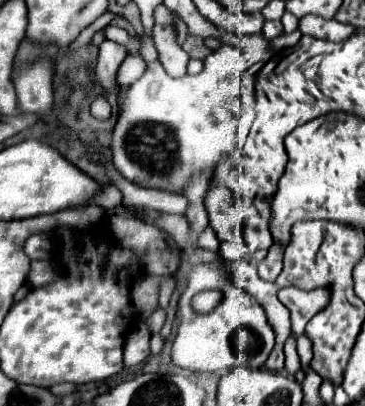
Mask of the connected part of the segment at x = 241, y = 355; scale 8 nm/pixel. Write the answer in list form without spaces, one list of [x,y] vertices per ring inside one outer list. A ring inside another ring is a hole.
[[[223,261],[201,263],[191,269],[187,281],[189,285],[177,305],[179,327],[171,349],[171,361],[189,371],[225,373],[235,367],[259,369],[275,347],[275,331],[269,325],[263,307],[233,283],[231,267]],[[205,289],[219,289],[223,293],[223,301],[211,313],[199,315],[191,309],[191,299]]]

